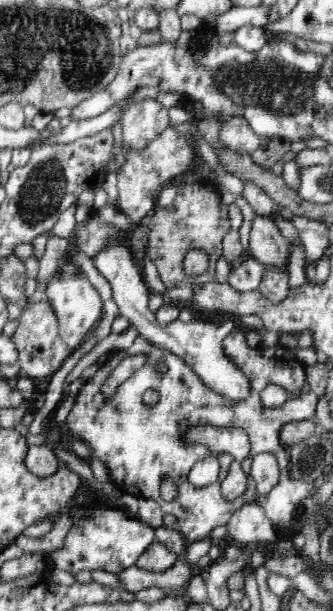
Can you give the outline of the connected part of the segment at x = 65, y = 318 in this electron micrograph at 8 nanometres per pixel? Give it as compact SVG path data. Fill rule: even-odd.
M67 277L61 281L46 283L44 297L55 310L61 339L72 349L77 349L99 325L103 315L103 304L99 291L85 277Z

